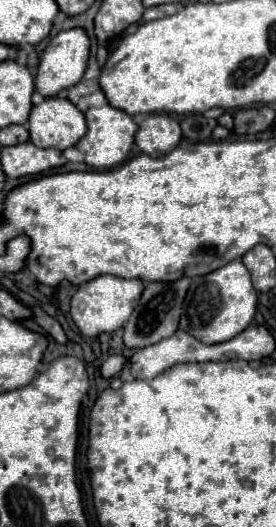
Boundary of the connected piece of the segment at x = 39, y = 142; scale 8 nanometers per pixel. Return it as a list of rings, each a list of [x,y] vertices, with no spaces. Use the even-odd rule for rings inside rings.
[[[47,98],[29,116],[31,142],[39,148],[65,150],[87,132],[83,112],[65,98]]]

